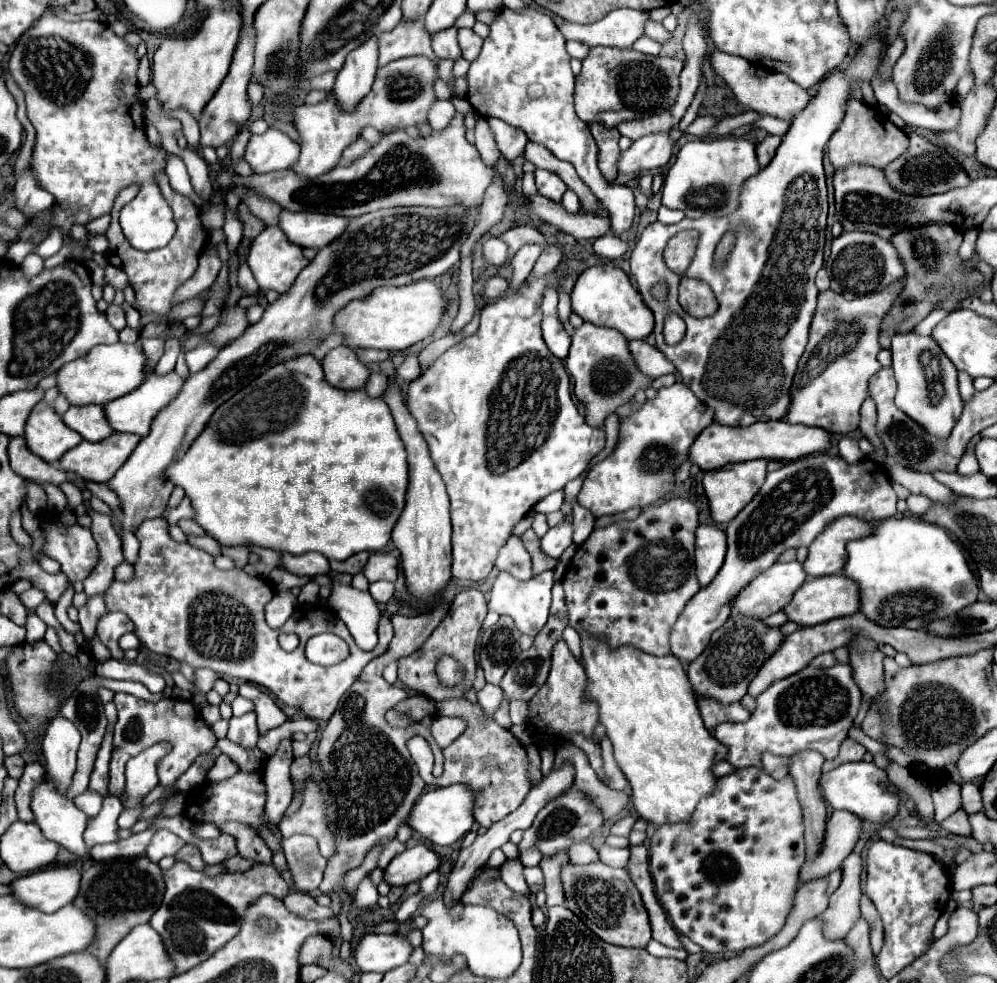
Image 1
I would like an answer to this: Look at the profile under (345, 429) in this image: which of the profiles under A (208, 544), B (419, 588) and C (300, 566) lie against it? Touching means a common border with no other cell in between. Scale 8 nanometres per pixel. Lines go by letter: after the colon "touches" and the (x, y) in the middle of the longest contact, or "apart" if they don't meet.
A: touches (213, 538)
B: touches (406, 459)
C: touches (308, 552)

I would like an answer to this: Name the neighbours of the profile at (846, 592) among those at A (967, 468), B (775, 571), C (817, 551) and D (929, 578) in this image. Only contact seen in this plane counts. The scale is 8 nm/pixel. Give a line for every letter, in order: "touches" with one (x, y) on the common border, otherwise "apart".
A: apart
B: touches (794, 593)
C: touches (825, 575)
D: touches (858, 587)

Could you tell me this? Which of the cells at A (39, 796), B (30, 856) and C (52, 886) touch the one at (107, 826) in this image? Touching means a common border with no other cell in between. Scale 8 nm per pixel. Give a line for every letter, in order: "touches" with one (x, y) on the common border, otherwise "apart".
A: touches (83, 835)
B: apart
C: apart

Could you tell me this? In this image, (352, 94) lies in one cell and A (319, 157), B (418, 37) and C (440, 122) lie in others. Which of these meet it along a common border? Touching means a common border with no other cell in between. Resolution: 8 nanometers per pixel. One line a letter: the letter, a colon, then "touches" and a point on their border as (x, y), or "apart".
A: touches (361, 99)
B: touches (378, 52)
C: apart

